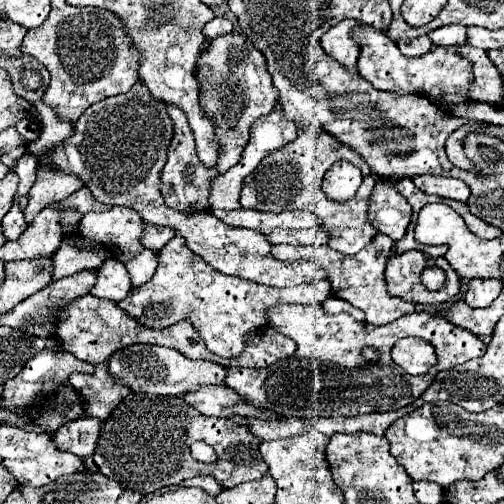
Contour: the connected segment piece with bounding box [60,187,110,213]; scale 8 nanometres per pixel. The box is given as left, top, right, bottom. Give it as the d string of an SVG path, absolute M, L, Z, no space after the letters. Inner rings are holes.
M82 187L80 191L76 191L76 195L70 195L64 203L60 203L62 207L72 207L80 213L88 213L88 211L106 211L110 207L102 207L102 203L96 203L96 199L92 197L92 193Z

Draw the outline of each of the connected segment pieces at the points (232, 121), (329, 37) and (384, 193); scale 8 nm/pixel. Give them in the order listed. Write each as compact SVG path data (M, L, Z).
M240 33L222 35L208 43L196 61L196 79L200 87L200 107L212 121L214 139L220 145L216 169L218 173L226 173L242 157L250 125L276 105L278 91L266 69L266 57Z
M346 19L322 35L322 47L326 55L334 57L344 67L354 67L360 55L360 43L356 43L352 35L356 25L362 25L362 23Z
M378 179L372 195L372 205L370 205L372 225L380 233L398 241L406 235L410 217L412 217L412 209L408 201L396 193L394 183Z

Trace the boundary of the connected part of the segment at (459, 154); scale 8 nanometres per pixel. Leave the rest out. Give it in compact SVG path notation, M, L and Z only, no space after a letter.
M462 127L462 129L458 129L458 131L448 139L448 155L450 155L450 161L456 163L460 169L470 171L470 169L476 169L476 167L474 167L474 163L466 157L466 153L464 153L466 135L468 135L468 131L466 131L466 127Z

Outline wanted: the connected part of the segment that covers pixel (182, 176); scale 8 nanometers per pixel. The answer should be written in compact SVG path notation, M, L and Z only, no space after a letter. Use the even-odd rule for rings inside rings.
M166 105L168 107L168 115L174 123L174 137L170 141L168 147L168 159L166 165L162 169L162 185L160 191L164 195L164 201L168 207L182 211L182 213L200 213L208 209L208 187L212 183L212 179L218 175L214 169L204 167L204 163L200 163L198 155L196 155L196 147L194 147L194 135L192 129L186 121L184 111L180 111L174 105Z

